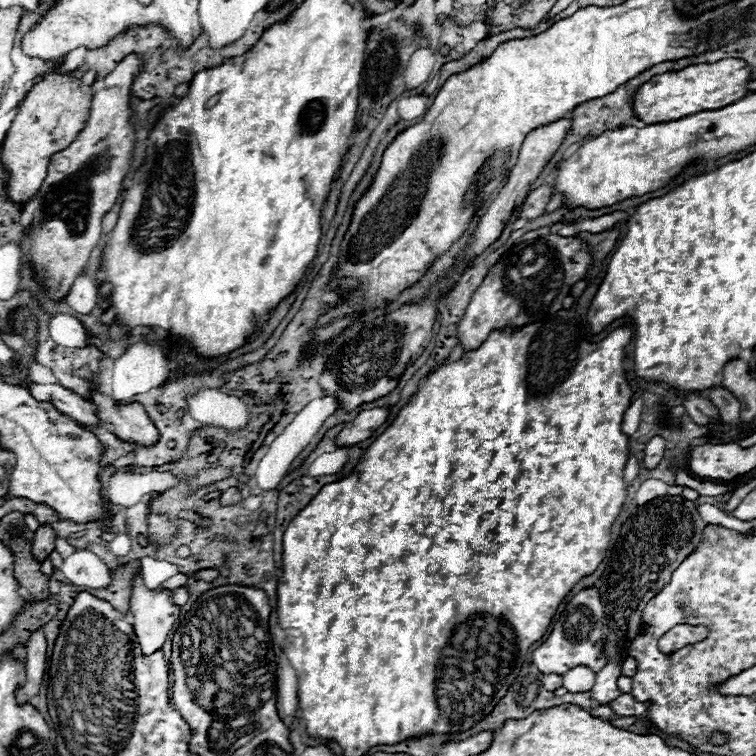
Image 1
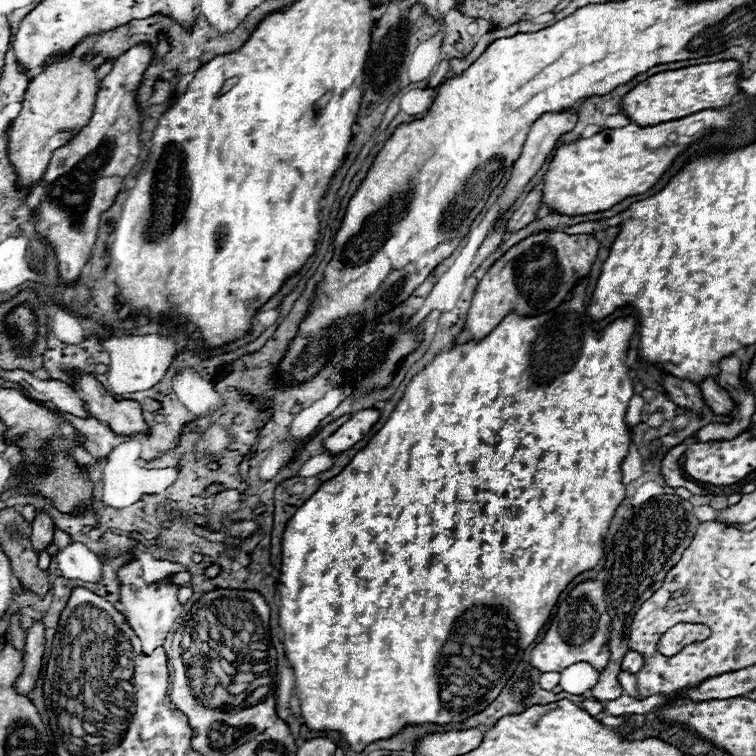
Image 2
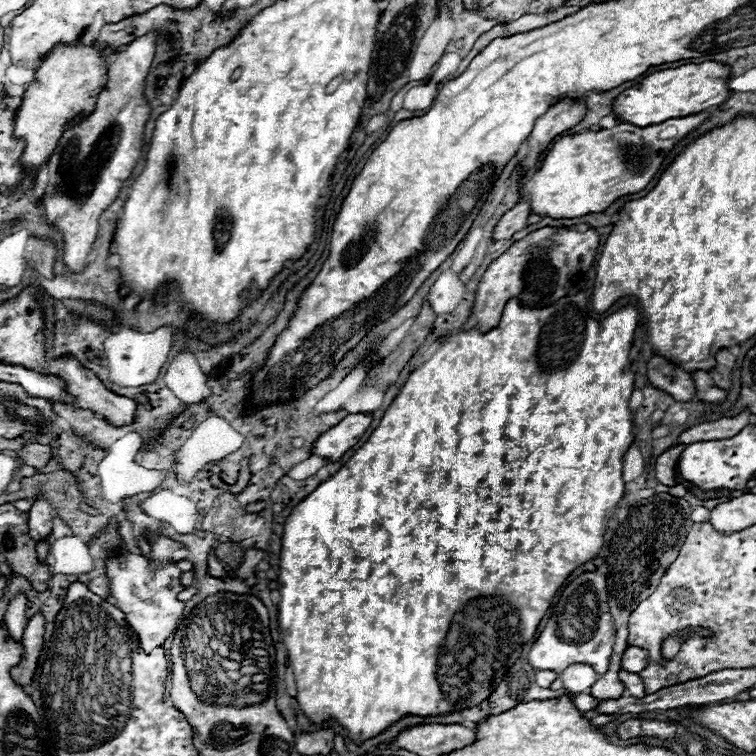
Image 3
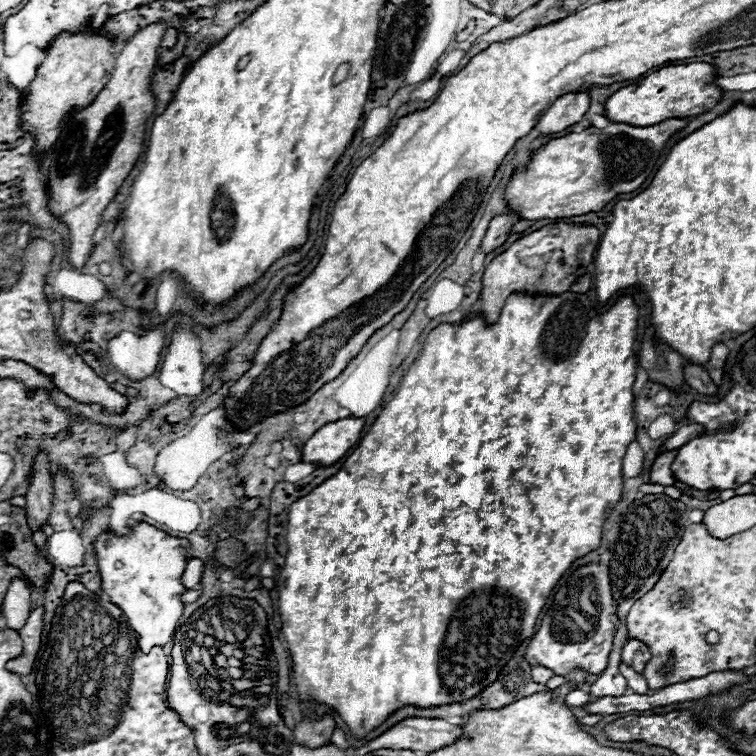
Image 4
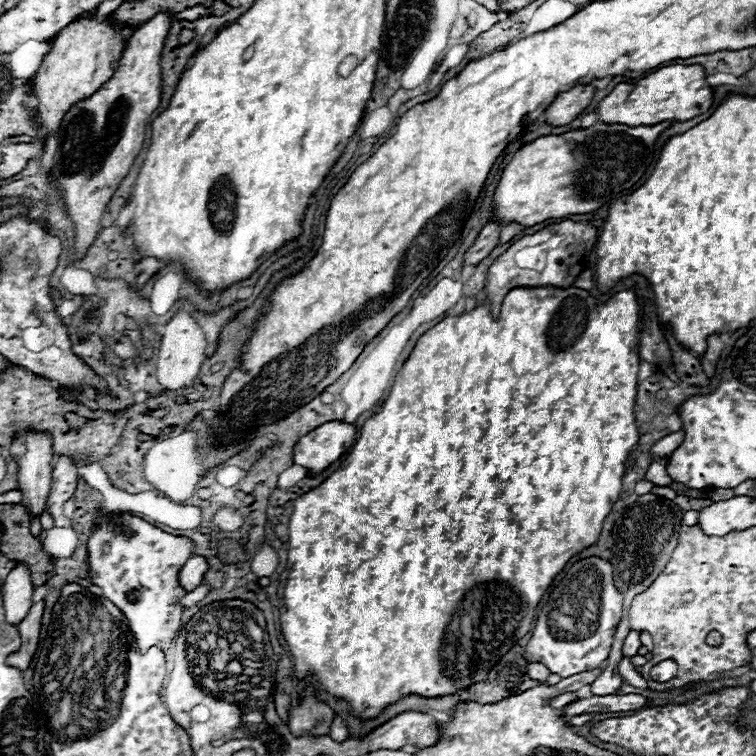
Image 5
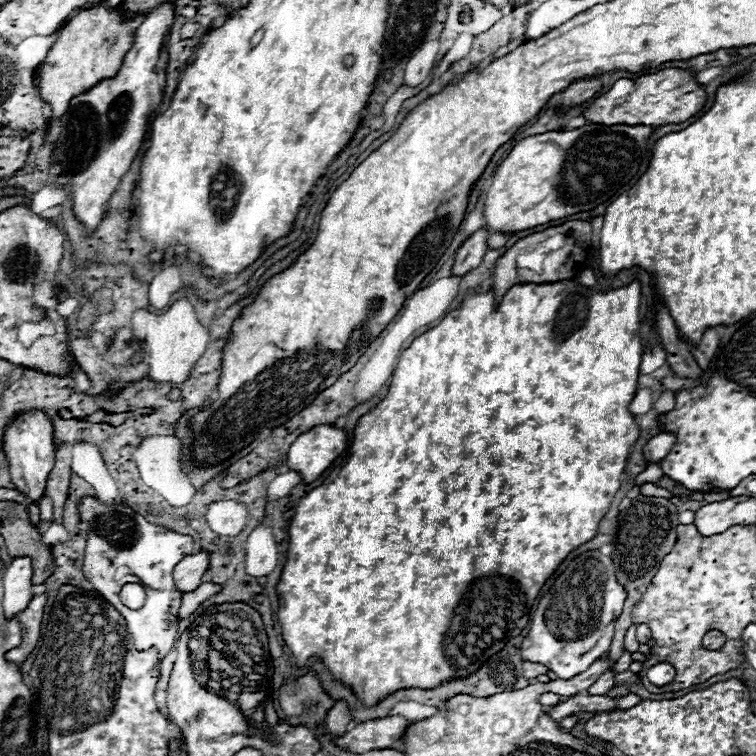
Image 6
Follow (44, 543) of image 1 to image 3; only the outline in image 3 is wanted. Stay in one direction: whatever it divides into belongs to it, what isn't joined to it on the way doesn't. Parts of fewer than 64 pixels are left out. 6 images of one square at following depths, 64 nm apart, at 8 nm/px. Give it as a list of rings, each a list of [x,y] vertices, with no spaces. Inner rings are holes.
[[[36,498],[32,502],[32,508],[28,510],[28,526],[30,526],[30,536],[36,542],[52,532],[52,506],[48,500]]]

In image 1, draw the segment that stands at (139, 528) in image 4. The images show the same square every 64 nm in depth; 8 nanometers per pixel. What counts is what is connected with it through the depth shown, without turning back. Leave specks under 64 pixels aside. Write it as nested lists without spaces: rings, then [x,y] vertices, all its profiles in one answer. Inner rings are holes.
[[[134,578],[130,614],[142,652],[150,656],[162,648],[168,632],[178,622],[180,606],[172,602],[172,590],[148,590],[142,578]]]

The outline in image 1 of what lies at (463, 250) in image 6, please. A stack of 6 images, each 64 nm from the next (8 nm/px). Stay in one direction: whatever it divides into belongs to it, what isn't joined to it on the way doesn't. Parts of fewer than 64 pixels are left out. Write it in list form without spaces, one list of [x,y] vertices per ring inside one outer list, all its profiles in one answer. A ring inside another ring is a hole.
[[[546,184],[546,186],[540,186],[532,192],[528,192],[524,204],[520,206],[520,214],[518,218],[524,218],[524,220],[534,220],[538,216],[544,214],[544,208],[546,204],[550,202],[550,196],[552,196],[552,186]]]

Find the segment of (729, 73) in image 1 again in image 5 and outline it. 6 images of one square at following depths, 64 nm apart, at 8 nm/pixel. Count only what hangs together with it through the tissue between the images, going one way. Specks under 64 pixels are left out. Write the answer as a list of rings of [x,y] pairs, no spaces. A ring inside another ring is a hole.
[[[666,66],[640,78],[636,82],[618,84],[606,98],[598,102],[594,114],[604,124],[626,124],[626,126],[654,126],[660,122],[684,122],[698,114],[704,114],[712,106],[712,88],[704,82],[702,66]]]

